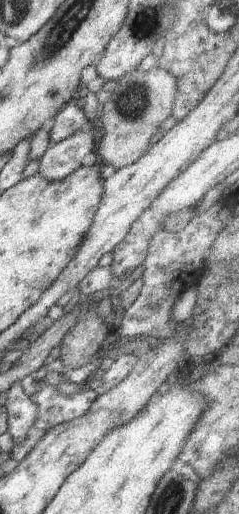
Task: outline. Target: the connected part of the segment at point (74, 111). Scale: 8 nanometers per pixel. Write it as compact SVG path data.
M69 102L63 110L59 111L49 125L50 146L59 144L62 140L73 136L73 133L90 127L83 109L73 102Z

